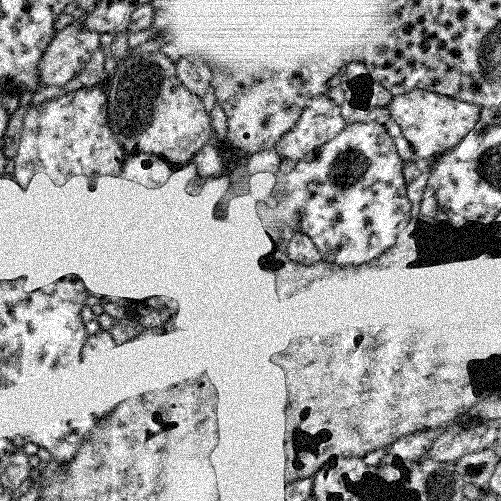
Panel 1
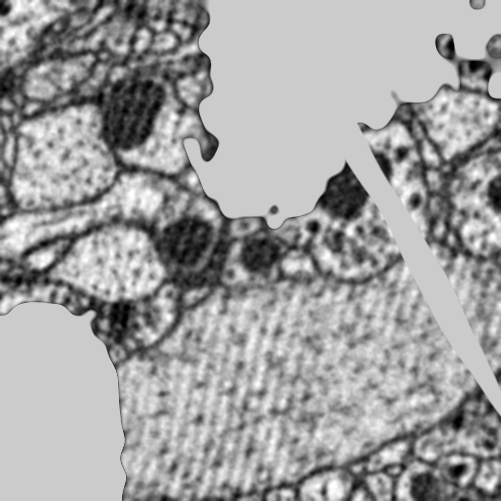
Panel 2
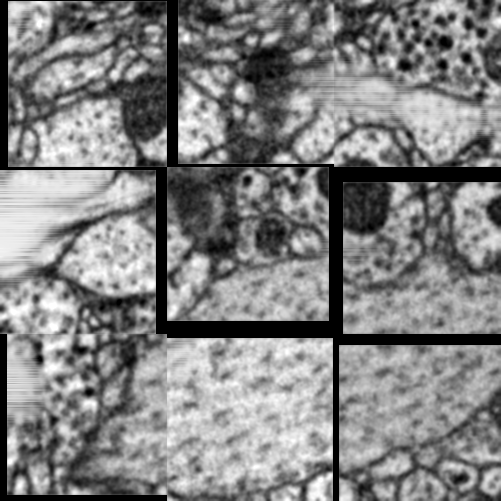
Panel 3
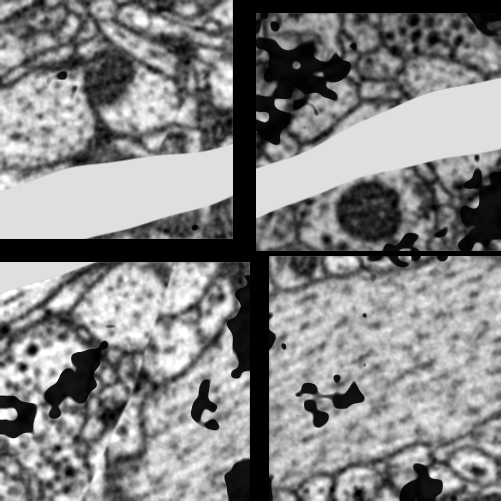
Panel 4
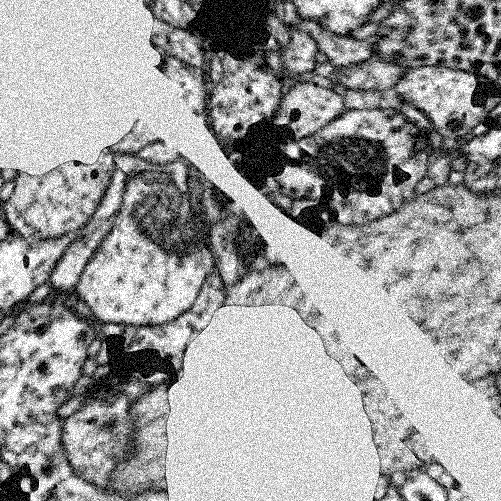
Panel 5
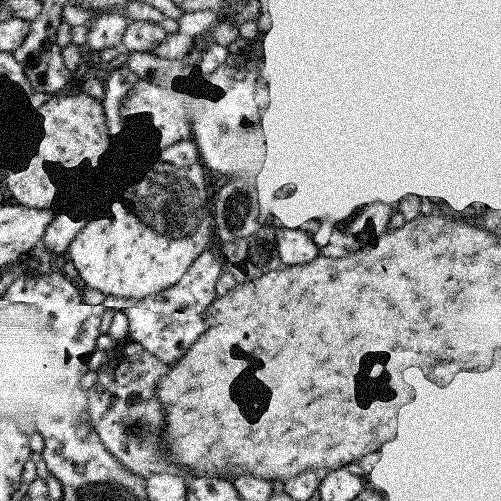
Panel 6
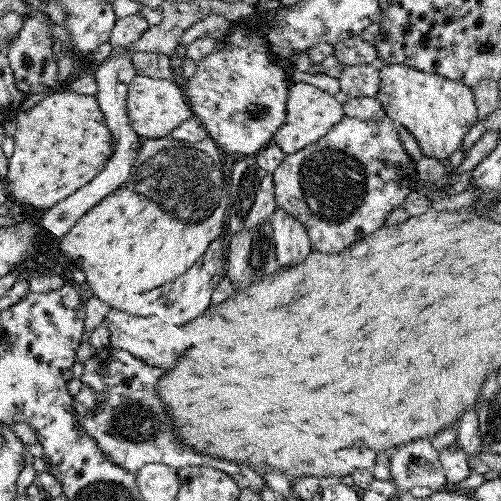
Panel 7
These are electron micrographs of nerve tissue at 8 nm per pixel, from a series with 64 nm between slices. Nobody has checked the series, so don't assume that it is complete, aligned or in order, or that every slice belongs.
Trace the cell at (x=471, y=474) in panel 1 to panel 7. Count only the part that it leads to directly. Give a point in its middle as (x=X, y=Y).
(x=420, y=465)

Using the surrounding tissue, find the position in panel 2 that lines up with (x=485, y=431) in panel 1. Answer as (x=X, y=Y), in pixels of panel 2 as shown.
(x=473, y=431)

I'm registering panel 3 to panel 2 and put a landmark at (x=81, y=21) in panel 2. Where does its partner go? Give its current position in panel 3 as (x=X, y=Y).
(x=104, y=14)

